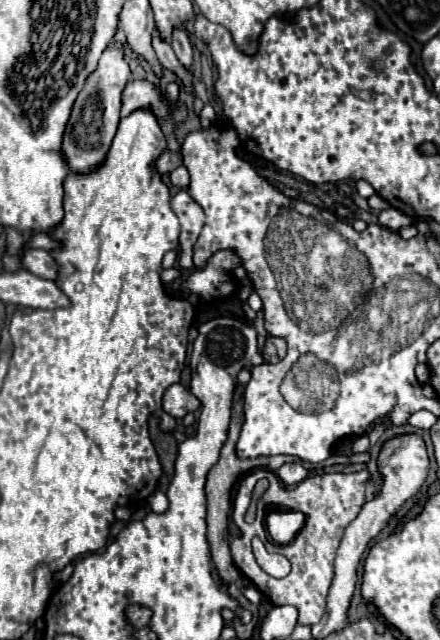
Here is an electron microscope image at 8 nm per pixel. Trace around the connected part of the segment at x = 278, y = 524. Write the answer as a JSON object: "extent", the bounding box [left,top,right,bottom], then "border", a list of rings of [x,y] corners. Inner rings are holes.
{"extent":[267,511,303,543],"border":[[[271,511],[267,515],[267,531],[275,543],[289,543],[295,533],[303,527],[303,515],[299,513],[285,513],[285,511]]]}

